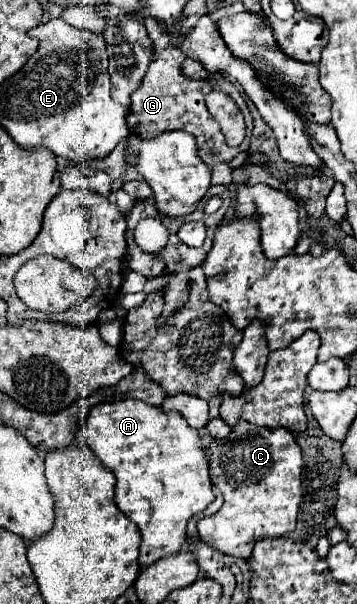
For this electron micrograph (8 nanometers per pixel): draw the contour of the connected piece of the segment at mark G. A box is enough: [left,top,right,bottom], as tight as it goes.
[128,20,252,168]

